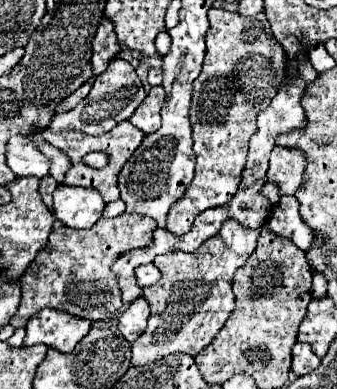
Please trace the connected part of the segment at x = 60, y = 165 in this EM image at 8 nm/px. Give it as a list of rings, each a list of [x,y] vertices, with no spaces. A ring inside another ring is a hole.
[[[37,132],[37,136],[31,136],[33,142],[37,148],[42,152],[51,162],[51,168],[49,168],[49,174],[53,174],[53,178],[57,182],[63,180],[67,168],[71,166],[71,162],[67,160],[67,156],[61,152],[58,148],[51,146],[42,136],[41,132]]]

